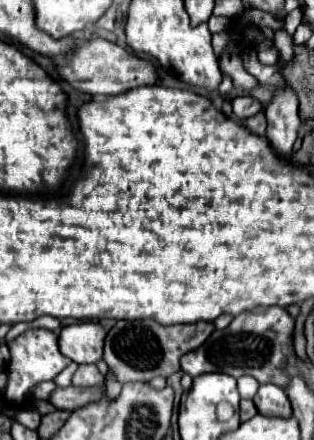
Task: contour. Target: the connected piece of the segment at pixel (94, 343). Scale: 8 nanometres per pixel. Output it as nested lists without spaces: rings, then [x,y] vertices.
[[[74,323],[60,333],[60,351],[76,363],[98,363],[102,359],[106,331],[100,323]]]

